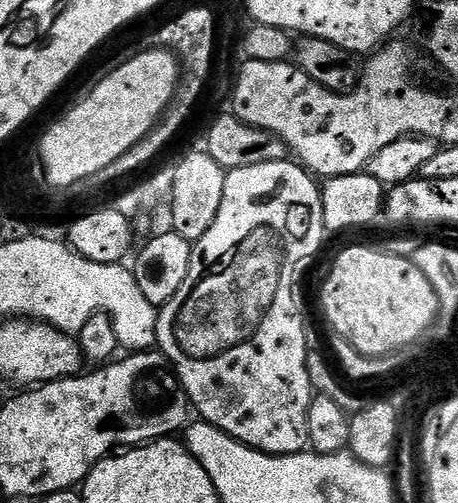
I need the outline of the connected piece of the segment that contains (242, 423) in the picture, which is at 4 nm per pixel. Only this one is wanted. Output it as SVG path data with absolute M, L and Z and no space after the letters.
M282 159L265 165L249 165L227 171L225 193L221 193L221 209L217 209L217 221L209 225L209 233L201 237L191 248L189 273L185 273L185 282L169 301L158 308L159 320L156 325L158 350L172 367L175 376L187 394L190 406L199 410L198 418L211 423L229 437L241 441L266 455L298 455L308 450L307 410L313 398L313 388L307 368L307 331L303 328L303 315L299 312L299 303L295 300L295 270L302 265L303 259L311 259L323 243L325 228L323 225L323 196L318 182L298 162Z

